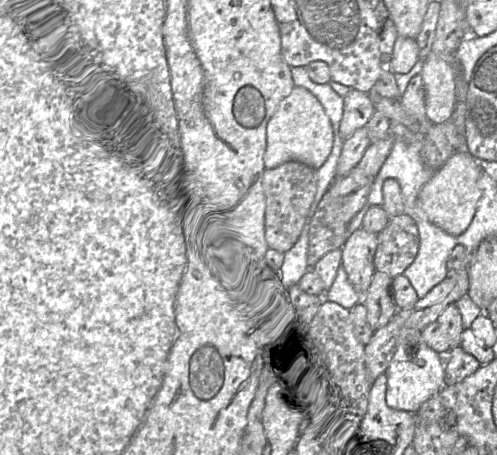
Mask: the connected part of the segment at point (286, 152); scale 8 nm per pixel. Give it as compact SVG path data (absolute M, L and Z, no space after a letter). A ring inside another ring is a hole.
M295 86L277 106L266 128L265 169L290 162L300 162L318 170L329 156L333 131L329 118L319 101L306 88Z

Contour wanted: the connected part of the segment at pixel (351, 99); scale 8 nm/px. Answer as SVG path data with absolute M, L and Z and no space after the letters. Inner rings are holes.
M351 89L343 100L339 136L344 141L367 124L375 109L371 95L355 89Z

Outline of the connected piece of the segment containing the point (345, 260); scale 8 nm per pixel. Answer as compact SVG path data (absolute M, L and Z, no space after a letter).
M361 228L355 230L341 248L341 266L355 291L362 297L376 272L373 262L376 248L377 234Z

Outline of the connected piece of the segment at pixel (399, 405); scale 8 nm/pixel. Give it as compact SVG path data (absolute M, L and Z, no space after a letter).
M419 335L401 339L385 372L386 405L415 414L421 406L444 386L444 357L431 349Z

